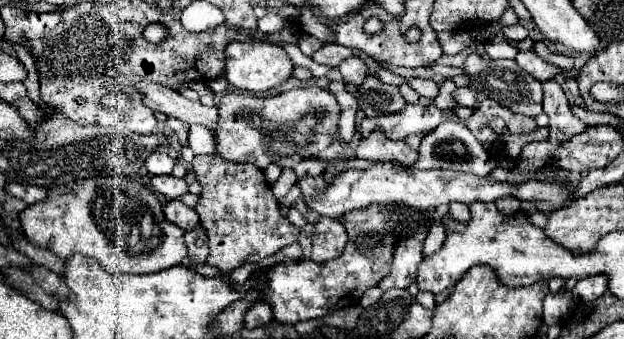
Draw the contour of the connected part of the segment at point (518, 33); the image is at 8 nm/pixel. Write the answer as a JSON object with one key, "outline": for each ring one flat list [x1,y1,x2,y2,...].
{"outline":[[517,24,517,26,509,26,509,28,503,28,503,34,509,38,509,40,523,40,523,38,527,38,527,28,525,26,521,26,521,24]]}

